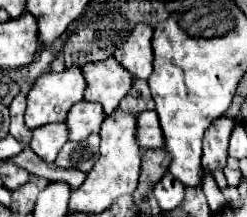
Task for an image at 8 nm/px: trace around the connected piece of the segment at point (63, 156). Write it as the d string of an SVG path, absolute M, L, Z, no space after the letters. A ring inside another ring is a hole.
M91 134L83 142L67 142L59 152L55 164L61 168L77 168L81 172L89 172L99 158L99 134Z

